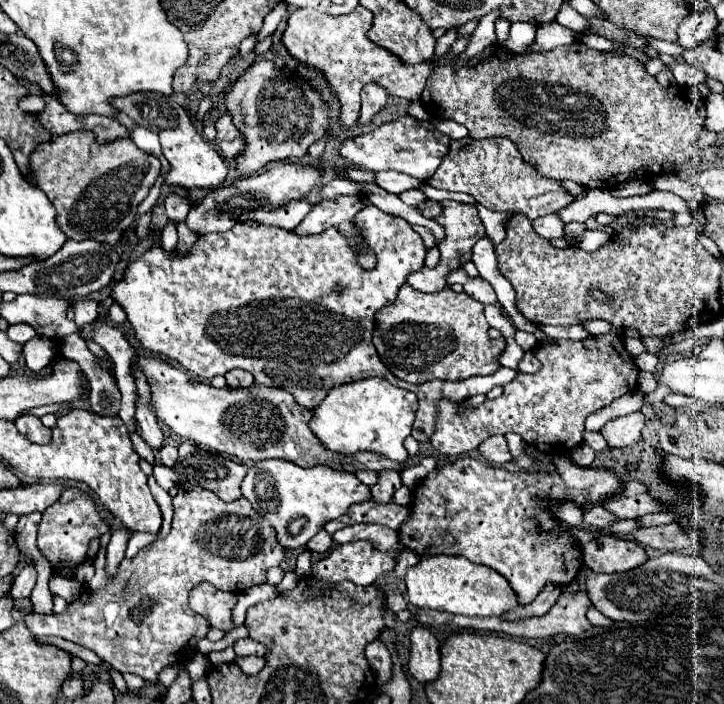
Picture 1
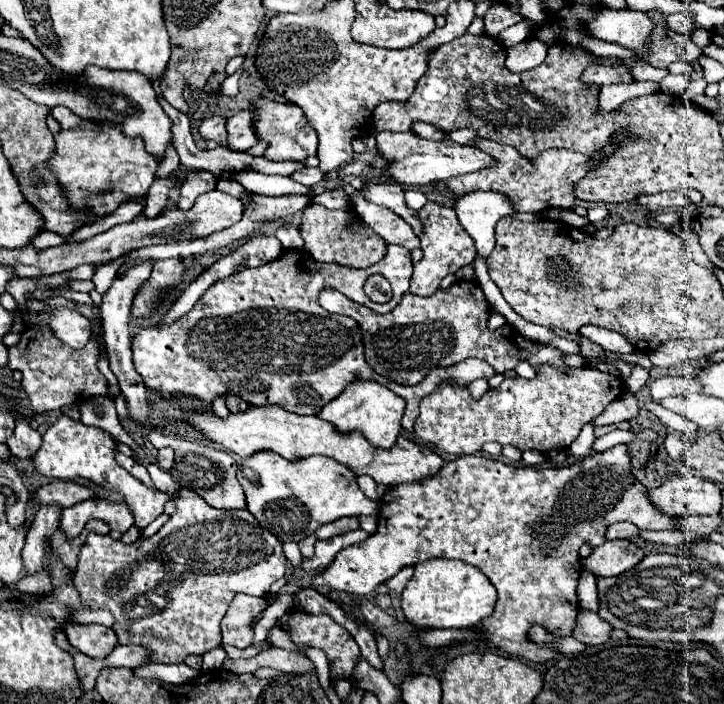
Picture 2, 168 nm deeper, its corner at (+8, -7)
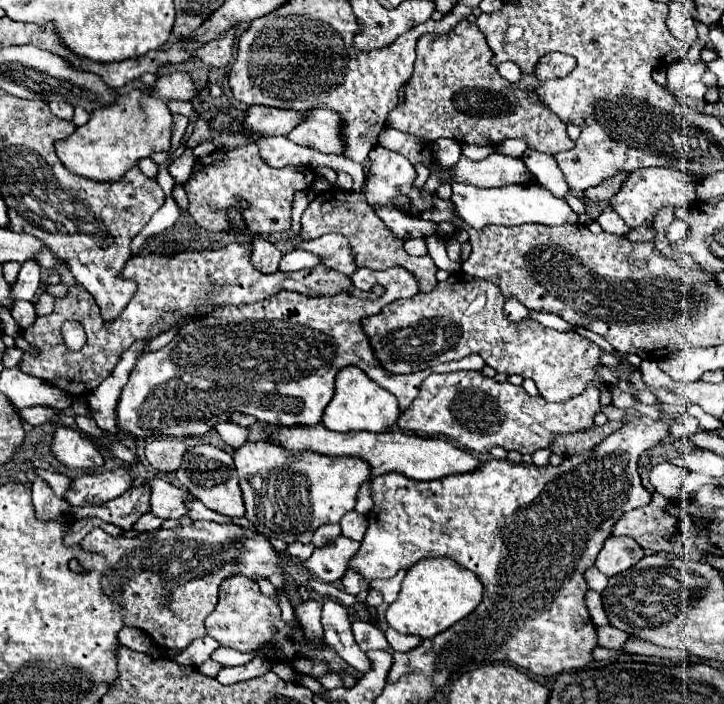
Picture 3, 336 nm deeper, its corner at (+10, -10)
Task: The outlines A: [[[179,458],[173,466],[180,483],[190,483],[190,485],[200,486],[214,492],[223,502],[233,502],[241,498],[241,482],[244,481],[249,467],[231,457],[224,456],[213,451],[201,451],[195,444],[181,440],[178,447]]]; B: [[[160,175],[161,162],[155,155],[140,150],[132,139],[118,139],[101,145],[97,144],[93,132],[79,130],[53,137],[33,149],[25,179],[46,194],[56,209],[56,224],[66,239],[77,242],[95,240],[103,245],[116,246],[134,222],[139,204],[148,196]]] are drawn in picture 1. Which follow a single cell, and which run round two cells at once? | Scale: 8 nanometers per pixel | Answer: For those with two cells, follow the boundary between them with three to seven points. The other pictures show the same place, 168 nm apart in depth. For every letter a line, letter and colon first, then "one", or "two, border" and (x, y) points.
A: one
B: one

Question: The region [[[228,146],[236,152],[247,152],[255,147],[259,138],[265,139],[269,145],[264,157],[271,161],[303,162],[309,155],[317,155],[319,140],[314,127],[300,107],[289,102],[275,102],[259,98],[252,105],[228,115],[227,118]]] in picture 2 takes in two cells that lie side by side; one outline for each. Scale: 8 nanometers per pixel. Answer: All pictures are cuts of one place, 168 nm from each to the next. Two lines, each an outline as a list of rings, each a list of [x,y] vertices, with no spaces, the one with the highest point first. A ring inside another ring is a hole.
[[[259,98],[252,104],[255,106],[255,128],[259,138],[265,139],[269,145],[264,157],[271,161],[303,162],[309,155],[317,155],[319,140],[314,127],[300,107],[289,102],[275,102]]]
[[[255,106],[228,115],[227,118],[228,146],[236,152],[247,152],[255,147],[259,136],[255,128]]]

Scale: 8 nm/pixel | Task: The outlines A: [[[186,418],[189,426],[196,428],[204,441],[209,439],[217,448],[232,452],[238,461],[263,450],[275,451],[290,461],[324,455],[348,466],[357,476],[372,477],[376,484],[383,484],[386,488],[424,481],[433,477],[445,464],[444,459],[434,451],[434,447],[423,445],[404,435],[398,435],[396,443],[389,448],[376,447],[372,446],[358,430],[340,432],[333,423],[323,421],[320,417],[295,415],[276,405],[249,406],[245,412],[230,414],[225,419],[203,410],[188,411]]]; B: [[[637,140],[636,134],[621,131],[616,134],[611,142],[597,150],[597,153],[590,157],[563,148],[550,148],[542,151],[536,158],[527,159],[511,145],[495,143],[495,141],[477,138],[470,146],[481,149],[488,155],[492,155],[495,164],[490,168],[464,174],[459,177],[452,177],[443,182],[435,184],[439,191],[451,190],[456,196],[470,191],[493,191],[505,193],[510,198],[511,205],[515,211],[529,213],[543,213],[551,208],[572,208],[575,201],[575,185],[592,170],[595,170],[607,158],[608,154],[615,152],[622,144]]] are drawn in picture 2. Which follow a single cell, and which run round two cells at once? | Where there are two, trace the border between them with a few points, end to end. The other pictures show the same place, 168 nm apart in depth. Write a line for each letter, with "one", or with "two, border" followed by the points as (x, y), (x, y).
A: one
B: one

